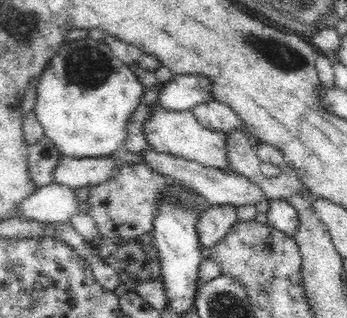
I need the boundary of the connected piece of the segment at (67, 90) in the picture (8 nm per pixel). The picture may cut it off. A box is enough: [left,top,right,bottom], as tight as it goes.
[33,37,145,159]

